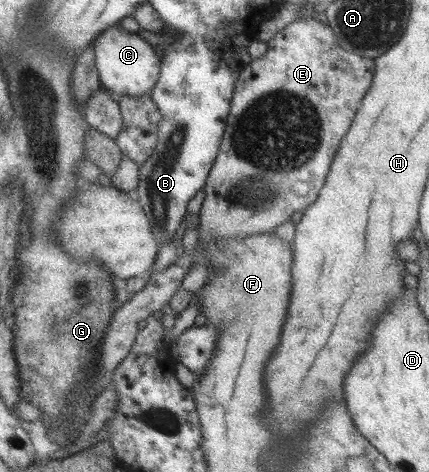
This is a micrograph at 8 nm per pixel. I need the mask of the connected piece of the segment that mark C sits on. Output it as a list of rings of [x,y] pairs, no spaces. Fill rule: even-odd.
[[[119,24],[108,27],[96,38],[96,66],[101,85],[122,96],[144,96],[158,83],[161,58],[156,50],[136,32],[122,30]]]

